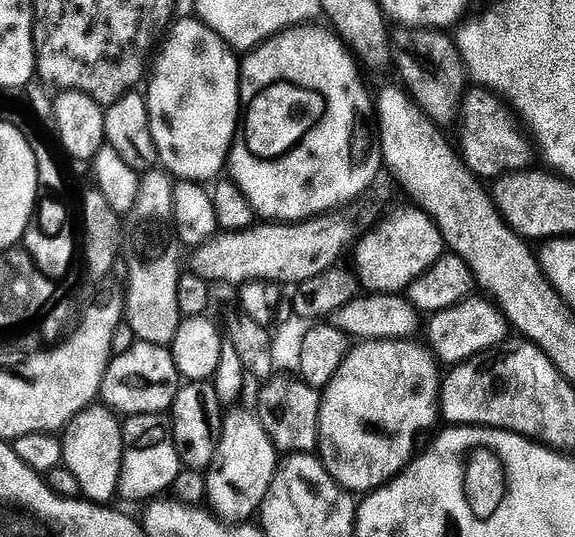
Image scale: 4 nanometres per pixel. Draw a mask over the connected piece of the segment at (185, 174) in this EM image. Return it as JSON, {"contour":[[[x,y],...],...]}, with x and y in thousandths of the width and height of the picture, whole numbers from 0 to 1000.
{"contour":[[[341,34],[311,37],[292,54],[256,149],[263,257],[270,257],[275,300],[296,328],[310,337],[360,339],[357,335],[369,337],[386,326],[416,244],[416,210],[423,201],[419,121],[414,106],[405,106],[410,104],[407,91],[379,71],[353,39]]]}

